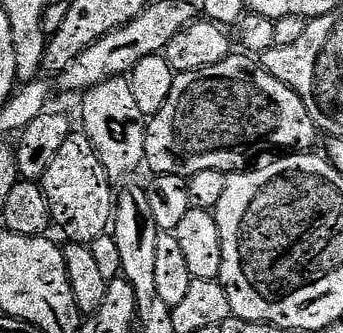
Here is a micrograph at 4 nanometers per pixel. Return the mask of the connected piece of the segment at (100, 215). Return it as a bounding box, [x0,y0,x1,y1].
[41,131,113,246]

